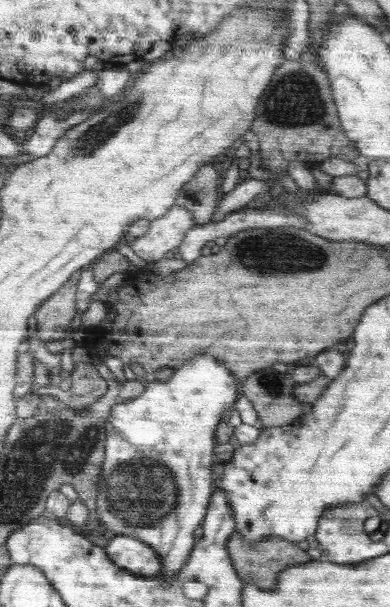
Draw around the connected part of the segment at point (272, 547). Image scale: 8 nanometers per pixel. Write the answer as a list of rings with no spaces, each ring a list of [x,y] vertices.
[[[235,531],[228,541],[228,551],[231,553],[232,563],[243,583],[261,584],[261,588],[265,588],[265,590],[275,590],[279,586],[280,572],[296,567],[297,564],[311,562],[311,556],[305,550],[301,550],[297,546],[297,542],[287,542],[287,540],[281,540],[275,536],[251,546],[245,543],[243,536]]]

